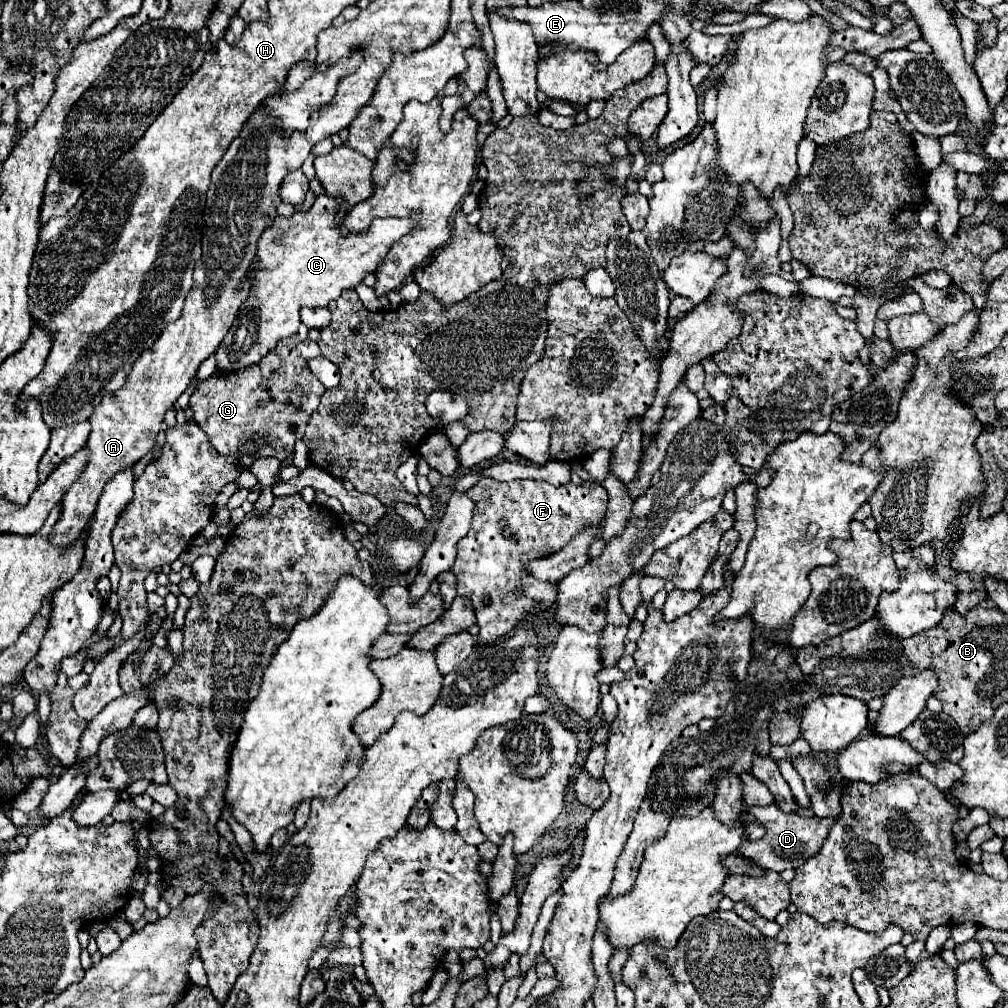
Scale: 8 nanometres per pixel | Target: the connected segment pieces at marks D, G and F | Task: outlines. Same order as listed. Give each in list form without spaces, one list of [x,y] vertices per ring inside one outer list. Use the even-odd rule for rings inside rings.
[[[776,804],[770,806],[752,806],[746,808],[758,824],[762,824],[766,828],[766,834],[760,840],[748,840],[744,838],[740,848],[736,850],[738,856],[748,858],[752,864],[764,868],[764,870],[774,870],[774,872],[782,872],[788,868],[800,868],[800,864],[806,864],[820,848],[822,842],[828,838],[830,828],[836,820],[832,818],[804,818],[800,814],[784,814],[780,812],[780,808]]]
[[[290,336],[276,344],[276,348],[264,360],[260,360],[260,364],[254,364],[244,372],[232,372],[232,376],[210,376],[204,380],[190,396],[190,408],[194,412],[194,422],[206,432],[216,452],[222,456],[232,456],[236,464],[242,462],[242,466],[238,466],[240,470],[248,470],[258,458],[272,456],[286,462],[294,454],[294,444],[296,440],[302,440],[308,418],[320,404],[324,392],[326,388],[314,378],[300,354],[300,338]]]
[[[480,478],[468,492],[468,498],[474,500],[474,511],[470,532],[458,542],[458,556],[452,572],[458,580],[458,594],[468,596],[472,600],[480,634],[478,644],[490,646],[496,644],[500,638],[510,634],[520,622],[526,622],[542,612],[548,612],[556,600],[556,584],[552,582],[540,582],[528,572],[528,562],[546,558],[554,552],[558,552],[576,532],[590,524],[598,524],[604,520],[604,512],[608,506],[608,494],[602,486],[594,482],[586,482],[582,486],[568,484],[568,486],[552,486],[544,480],[516,480],[516,482],[498,482],[492,478]],[[499,520],[510,522],[508,526],[514,530],[516,540],[508,540],[500,534]],[[484,594],[492,596],[492,602],[486,606],[482,602]]]

